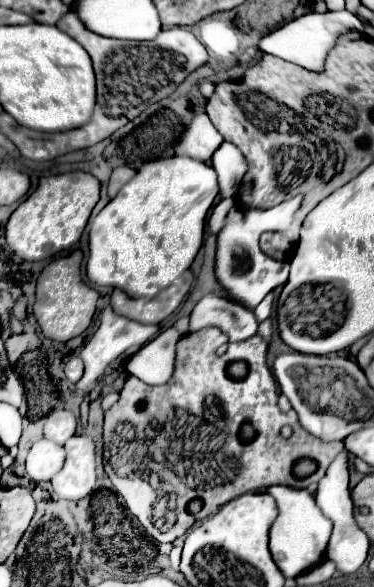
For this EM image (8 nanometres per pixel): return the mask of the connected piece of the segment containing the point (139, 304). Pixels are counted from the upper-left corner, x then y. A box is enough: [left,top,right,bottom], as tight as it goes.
[110,270,192,324]

